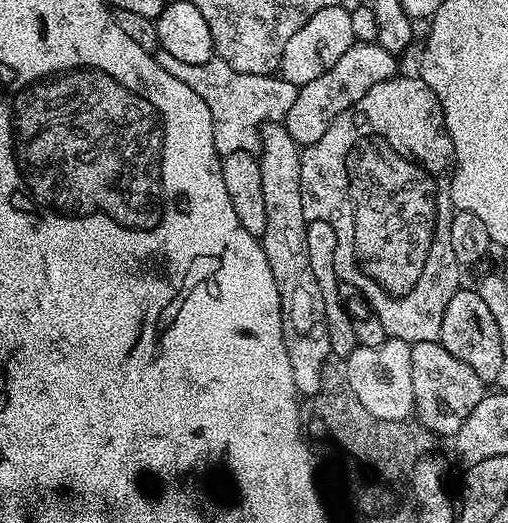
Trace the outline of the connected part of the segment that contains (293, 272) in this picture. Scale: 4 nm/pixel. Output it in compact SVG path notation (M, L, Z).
M265 122L261 127L261 141L257 151L261 168L261 193L265 196L265 232L261 235L265 260L269 260L269 268L273 272L273 280L277 280L279 295L283 301L283 320L289 364L293 368L295 388L300 395L317 395L324 389L323 365L332 357L329 344L329 332L325 314L325 300L321 300L321 288L317 288L317 280L313 280L313 268L309 268L309 247L305 245L307 217L301 208L301 147L289 136L283 122Z

